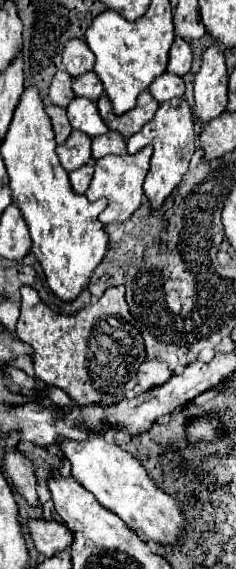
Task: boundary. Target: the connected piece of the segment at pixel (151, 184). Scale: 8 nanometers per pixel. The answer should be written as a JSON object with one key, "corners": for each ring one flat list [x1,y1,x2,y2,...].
{"corners":[[183,98,163,102,159,110,155,112,153,120,147,122,137,134,133,134,127,140,127,152,135,154,147,144,153,144,155,152,151,156,151,168,145,176,143,190,145,190,145,196,149,198,151,208,161,208,163,200,173,192,173,188,179,184,179,180,187,172,187,164,195,152,195,120,193,120,191,106]]}

